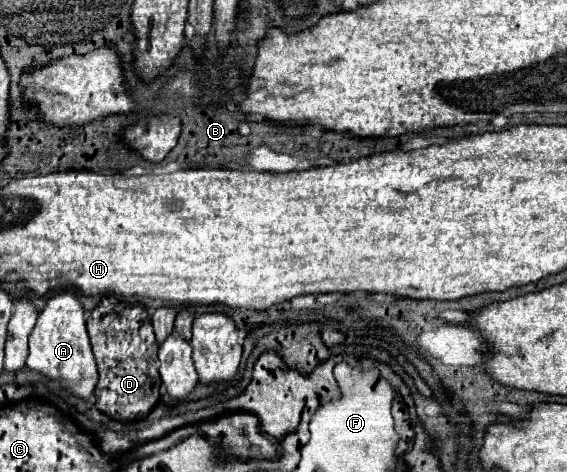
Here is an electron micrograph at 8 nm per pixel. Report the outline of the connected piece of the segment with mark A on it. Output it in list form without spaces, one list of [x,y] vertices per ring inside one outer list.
[[[72,290],[60,292],[48,300],[30,334],[30,354],[26,366],[46,378],[56,378],[58,384],[70,390],[80,400],[92,400],[98,384],[96,360],[86,334],[86,320],[82,304]]]

